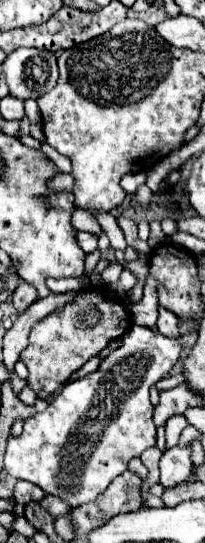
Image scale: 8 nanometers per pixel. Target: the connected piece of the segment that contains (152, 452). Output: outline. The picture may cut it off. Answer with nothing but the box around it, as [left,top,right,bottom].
[141,447,161,499]

